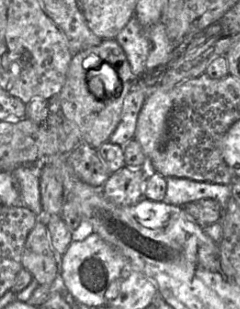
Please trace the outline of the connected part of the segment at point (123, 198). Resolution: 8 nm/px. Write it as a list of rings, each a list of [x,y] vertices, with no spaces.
[[[127,167],[113,173],[103,185],[105,196],[118,206],[131,206],[144,197],[147,175],[142,167]]]

